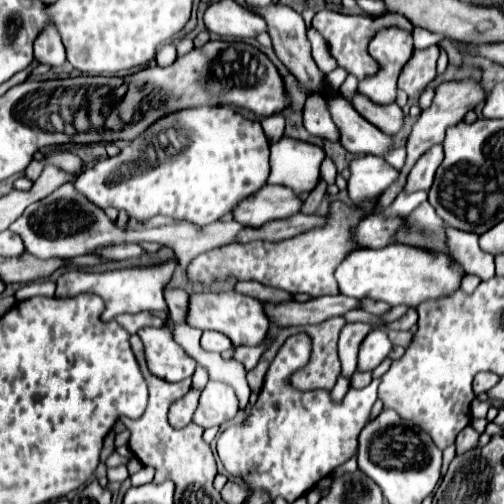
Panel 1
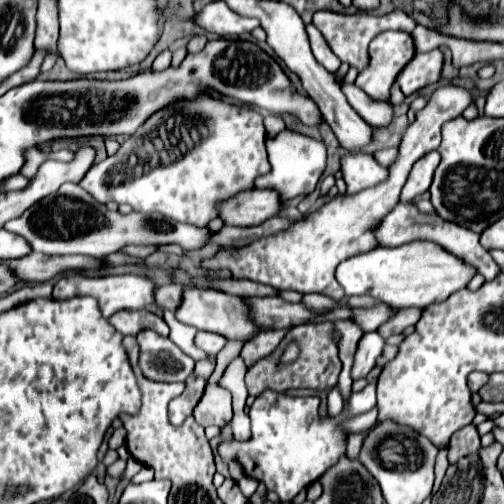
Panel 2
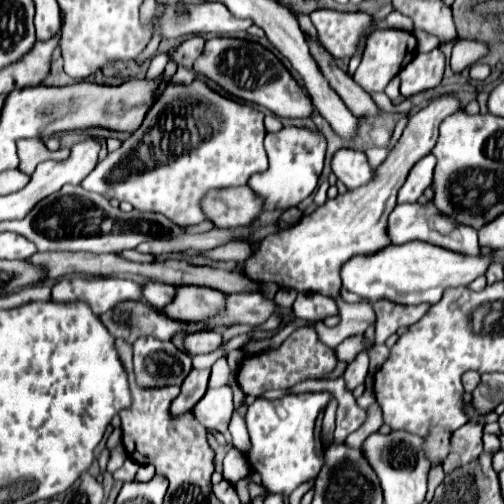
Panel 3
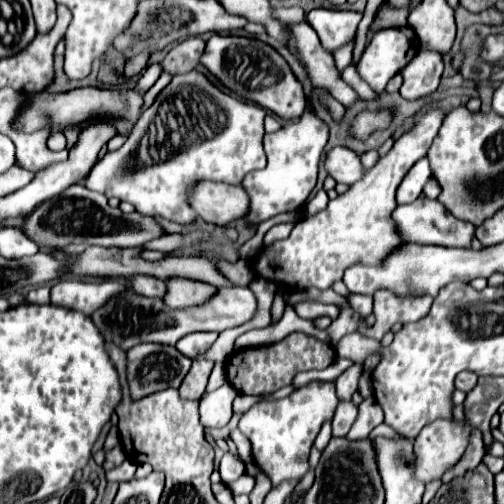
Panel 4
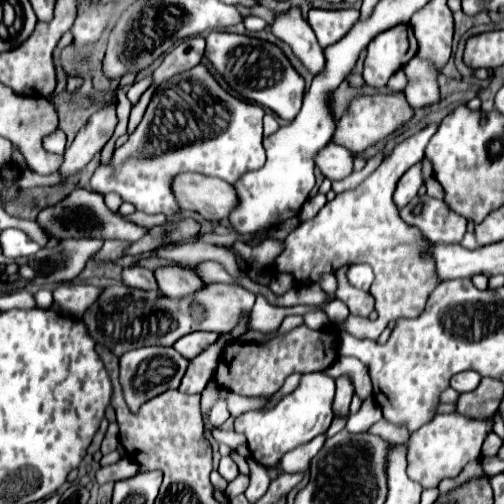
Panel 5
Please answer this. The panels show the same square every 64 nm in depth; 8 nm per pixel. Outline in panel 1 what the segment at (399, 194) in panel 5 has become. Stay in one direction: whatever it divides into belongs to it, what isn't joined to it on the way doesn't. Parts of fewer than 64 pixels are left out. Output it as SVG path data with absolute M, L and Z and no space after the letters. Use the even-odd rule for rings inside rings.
M434 146L432 150L424 152L422 158L414 164L414 168L408 174L408 182L406 182L406 192L416 192L416 190L430 190L432 180L434 180L434 172L442 162L442 146Z

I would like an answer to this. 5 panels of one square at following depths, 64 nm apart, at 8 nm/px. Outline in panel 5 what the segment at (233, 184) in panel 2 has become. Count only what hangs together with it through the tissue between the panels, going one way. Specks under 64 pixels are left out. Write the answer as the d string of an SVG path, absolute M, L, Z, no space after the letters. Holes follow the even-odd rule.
M204 62L196 64L188 72L180 72L172 76L172 80L164 80L142 118L138 128L130 134L128 142L114 150L110 166L100 166L92 176L92 188L96 192L108 194L118 192L126 202L134 204L136 210L142 210L146 214L164 214L166 218L176 216L180 210L176 200L172 198L172 178L180 172L200 172L206 176L218 176L226 180L228 184L234 184L242 174L250 170L258 170L266 162L266 154L262 148L262 118L264 108L240 100L232 94L228 94L210 74L208 66Z

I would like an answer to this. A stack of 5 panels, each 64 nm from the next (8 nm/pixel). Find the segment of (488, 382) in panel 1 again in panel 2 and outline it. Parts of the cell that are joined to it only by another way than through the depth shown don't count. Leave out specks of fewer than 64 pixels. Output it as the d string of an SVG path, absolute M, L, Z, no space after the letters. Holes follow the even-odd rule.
M484 372L468 374L468 388L470 388L470 392L478 392L486 382L488 382L488 374L484 374Z

